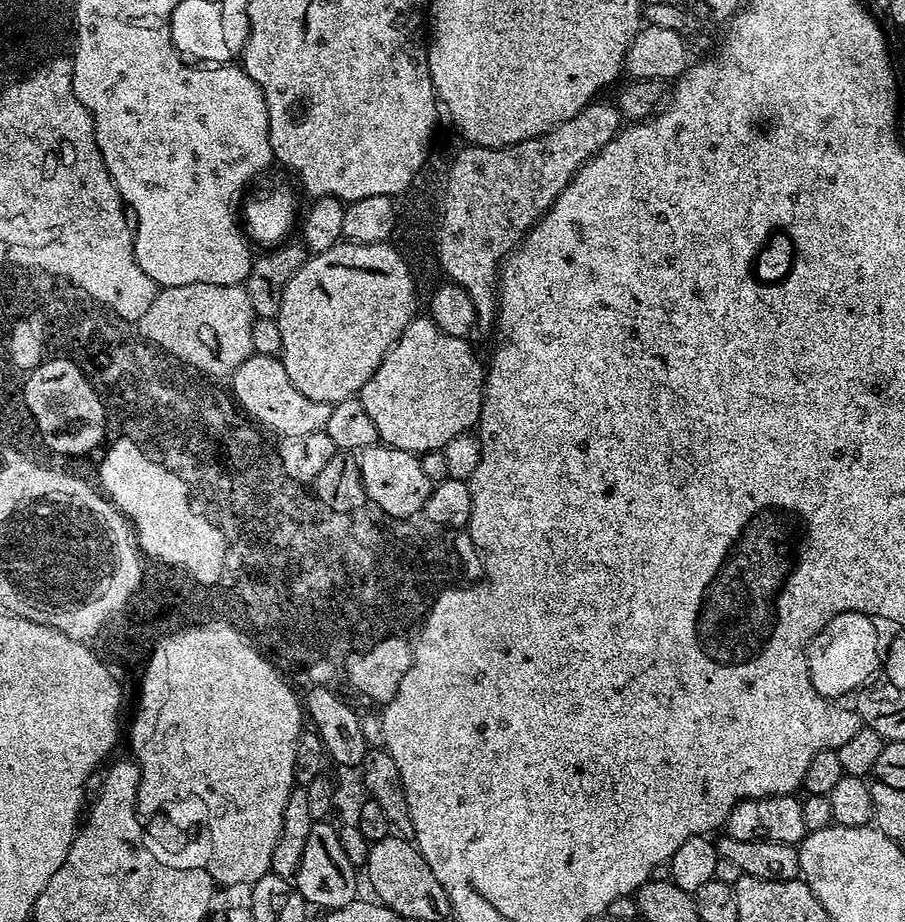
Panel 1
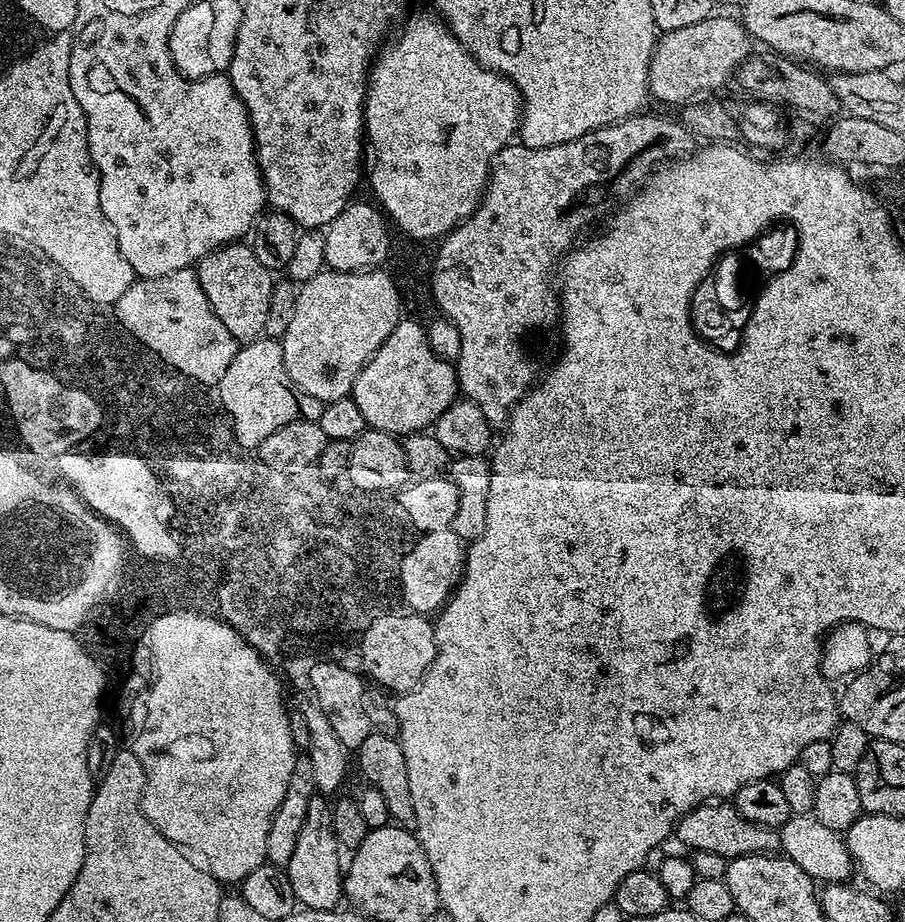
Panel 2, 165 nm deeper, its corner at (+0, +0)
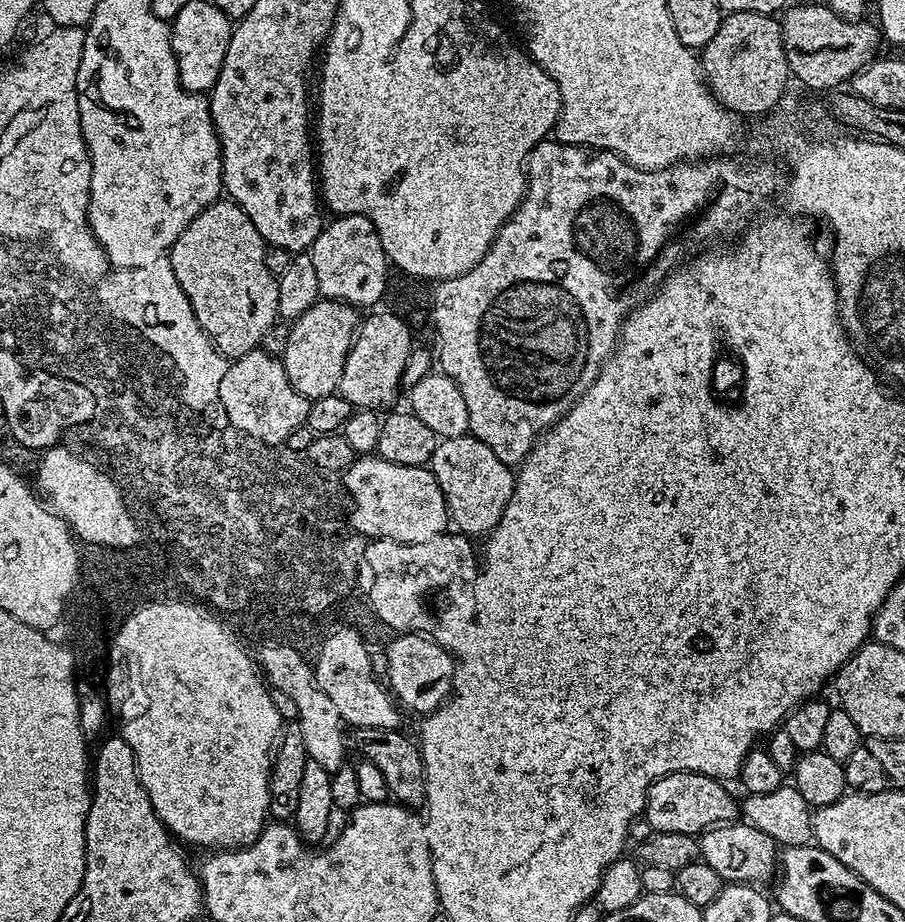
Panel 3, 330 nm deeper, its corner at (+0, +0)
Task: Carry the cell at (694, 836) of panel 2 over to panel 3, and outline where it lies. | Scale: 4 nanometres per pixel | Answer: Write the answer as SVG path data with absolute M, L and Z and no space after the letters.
M671 772L650 786L642 816L648 820L653 832L699 837L717 824L731 824L737 819L738 800L724 787L716 777L701 772Z

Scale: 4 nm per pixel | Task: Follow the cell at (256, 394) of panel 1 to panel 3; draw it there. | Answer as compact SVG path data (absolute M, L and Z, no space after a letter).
M259 348L237 357L229 365L225 376L220 382L218 403L221 410L223 409L226 414L227 423L234 425L238 431L263 442L264 445L280 446L287 441L290 433L307 423L311 401L307 396L298 394L290 386L290 382L286 378L283 361L279 357L274 357Z

